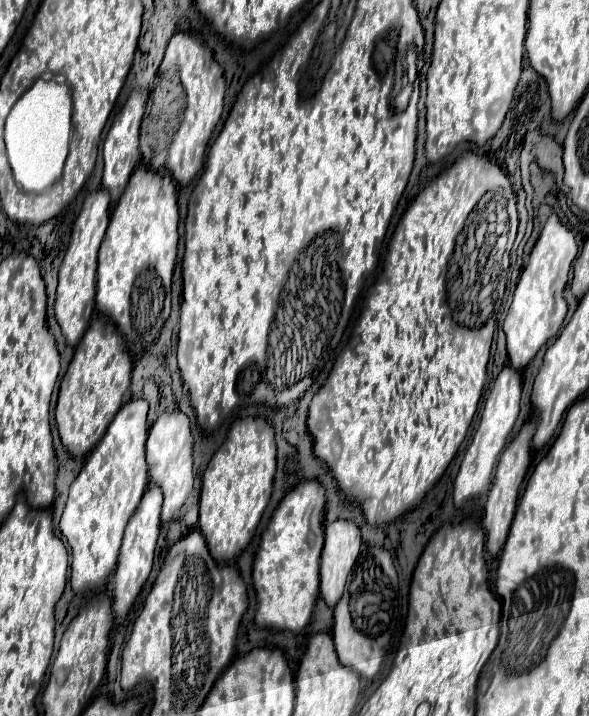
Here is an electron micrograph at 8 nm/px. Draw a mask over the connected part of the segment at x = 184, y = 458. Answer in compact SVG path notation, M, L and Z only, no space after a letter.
M180 410L164 412L158 416L158 420L152 424L146 440L146 462L148 462L148 474L150 480L156 482L162 488L164 494L164 506L162 506L162 522L172 520L172 516L182 508L186 502L192 484L194 484L194 472L192 472L192 434L190 434L190 422L188 416Z

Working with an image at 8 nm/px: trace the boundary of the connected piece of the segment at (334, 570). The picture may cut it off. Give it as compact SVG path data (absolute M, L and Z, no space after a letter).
M336 520L324 526L324 548L320 556L320 596L328 604L328 608L334 608L344 592L346 578L360 554L360 528L352 520Z

